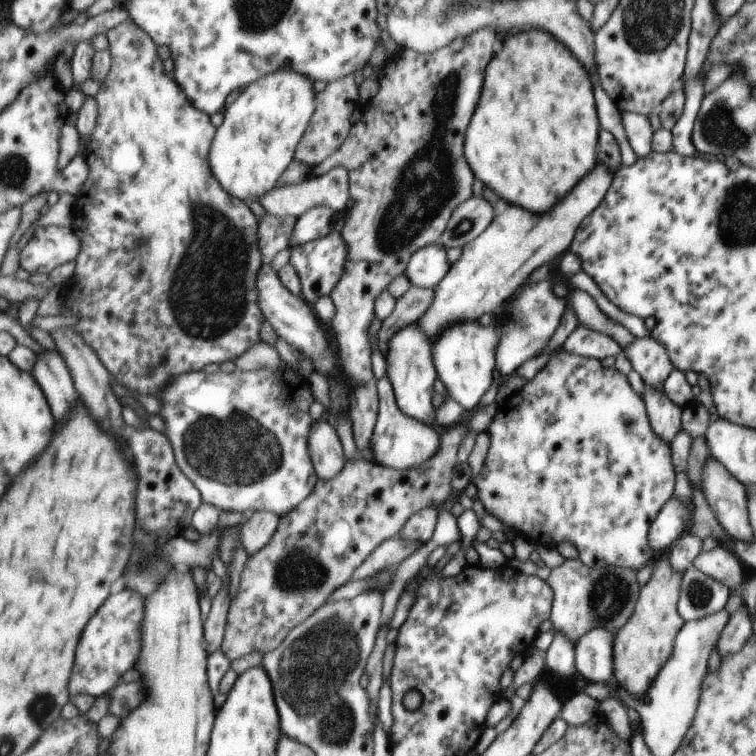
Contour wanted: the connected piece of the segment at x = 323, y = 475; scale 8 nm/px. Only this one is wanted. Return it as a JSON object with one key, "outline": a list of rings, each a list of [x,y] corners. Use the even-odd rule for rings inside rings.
{"outline":[[[321,419],[308,435],[308,454],[320,481],[331,481],[347,462],[334,425]]]}

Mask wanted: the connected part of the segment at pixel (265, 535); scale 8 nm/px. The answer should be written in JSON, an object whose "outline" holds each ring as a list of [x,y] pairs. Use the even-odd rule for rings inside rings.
{"outline":[[[258,511],[246,517],[242,528],[242,546],[249,556],[257,555],[277,533],[280,518],[268,511]]]}

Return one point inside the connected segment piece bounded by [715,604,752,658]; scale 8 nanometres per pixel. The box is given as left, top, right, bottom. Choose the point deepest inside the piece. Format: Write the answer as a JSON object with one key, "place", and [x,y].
{"place":[736,632]}

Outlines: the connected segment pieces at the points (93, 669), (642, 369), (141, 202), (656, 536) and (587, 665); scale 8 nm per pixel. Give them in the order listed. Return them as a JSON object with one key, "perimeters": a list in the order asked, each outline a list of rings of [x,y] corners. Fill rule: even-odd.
{"perimeters":[[[[129,588],[115,592],[113,598],[101,606],[97,618],[93,618],[93,622],[89,622],[85,628],[81,646],[77,650],[77,668],[73,670],[70,682],[71,696],[90,695],[99,698],[119,685],[121,676],[139,660],[143,648],[145,608],[143,596]]],[[[637,338],[624,349],[626,358],[649,389],[661,389],[672,373],[673,366],[667,352],[655,339]]],[[[131,18],[113,28],[107,35],[109,50],[114,58],[111,71],[96,97],[98,122],[86,147],[90,178],[85,182],[81,193],[77,194],[76,220],[73,225],[73,230],[80,236],[83,246],[76,259],[74,275],[65,285],[64,310],[78,317],[79,320],[73,326],[74,332],[97,352],[99,359],[117,378],[117,382],[135,390],[141,396],[149,396],[164,392],[169,382],[183,374],[203,371],[209,364],[220,365],[223,362],[238,360],[239,356],[243,356],[253,346],[262,342],[261,326],[264,326],[265,319],[258,304],[258,275],[265,263],[259,249],[260,220],[250,212],[251,208],[247,203],[229,195],[213,175],[209,152],[212,150],[218,129],[213,125],[211,115],[197,110],[195,106],[187,106],[191,102],[183,94],[179,84],[165,76],[163,60],[159,58],[157,44],[151,40],[151,36]]],[[[675,498],[663,507],[648,530],[647,540],[653,552],[670,548],[680,538],[685,532],[685,516],[687,508]]],[[[603,628],[589,630],[574,646],[574,668],[585,681],[607,684],[612,678],[612,647],[609,644],[613,634]]]]}

